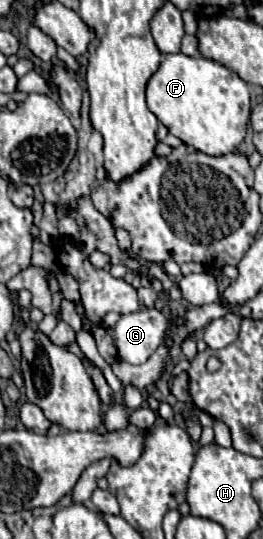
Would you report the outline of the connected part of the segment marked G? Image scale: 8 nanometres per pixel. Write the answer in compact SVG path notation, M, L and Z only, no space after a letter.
M141 308L133 314L123 314L113 330L117 356L129 364L145 364L165 336L167 318L157 308Z

